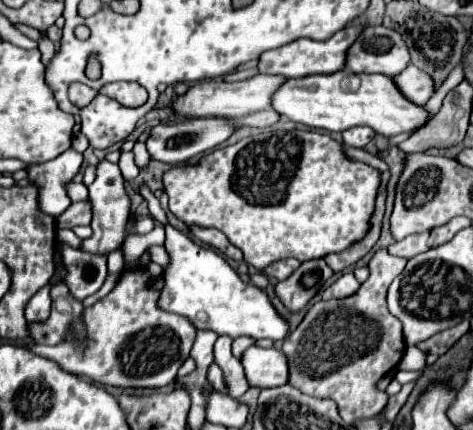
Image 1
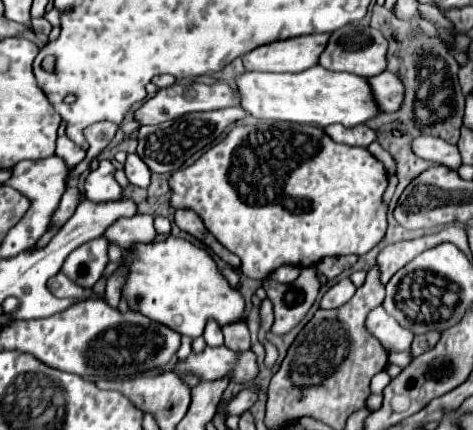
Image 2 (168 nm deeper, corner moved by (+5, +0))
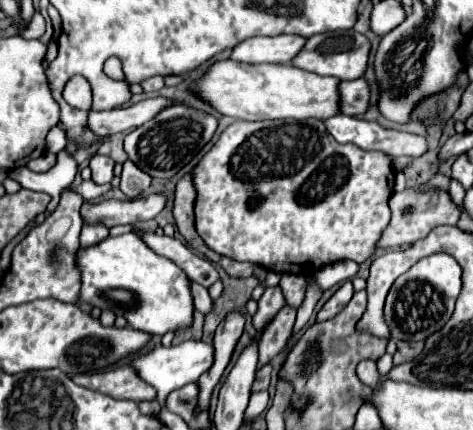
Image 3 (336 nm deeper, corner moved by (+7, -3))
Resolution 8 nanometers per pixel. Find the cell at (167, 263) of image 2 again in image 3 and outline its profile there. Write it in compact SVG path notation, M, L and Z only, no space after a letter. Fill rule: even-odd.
M126 233L120 237L108 237L92 249L80 249L76 263L82 273L82 297L80 301L92 307L112 309L116 315L124 315L130 327L164 335L168 331L186 329L194 321L194 301L192 301L192 279L168 257L156 255L148 245L144 245L136 233ZM112 291L130 291L132 299L122 303L112 299Z

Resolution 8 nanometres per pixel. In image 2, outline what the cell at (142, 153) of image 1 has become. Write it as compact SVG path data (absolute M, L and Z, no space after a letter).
M128 154L128 160L124 164L124 172L126 172L126 178L128 178L130 184L134 184L138 188L148 188L148 184L150 184L150 170L138 158L138 154Z

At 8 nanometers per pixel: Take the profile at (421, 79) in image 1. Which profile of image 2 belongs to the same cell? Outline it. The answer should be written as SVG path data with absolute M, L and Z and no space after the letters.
M384 70L382 74L368 78L368 84L374 92L374 102L382 108L382 112L396 112L402 106L404 84L396 74Z

